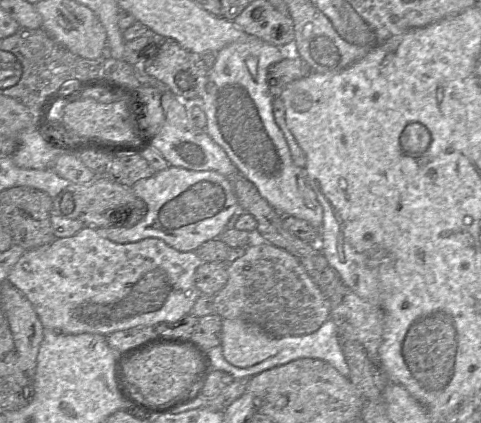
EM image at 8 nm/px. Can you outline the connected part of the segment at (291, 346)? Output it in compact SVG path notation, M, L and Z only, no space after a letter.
M331 318L327 319L318 330L311 334L277 337L277 340L278 353L275 356L247 368L239 368L228 363L222 354L221 345L216 346L209 350L212 367L215 370L222 370L229 373L234 379L250 379L267 369L286 364L299 358L315 358L326 361L343 376L349 376L349 367L338 339L338 327Z

